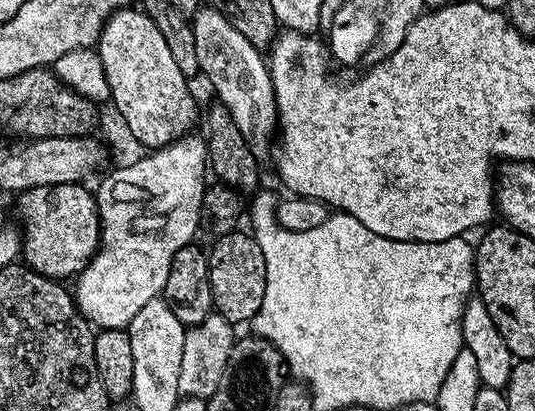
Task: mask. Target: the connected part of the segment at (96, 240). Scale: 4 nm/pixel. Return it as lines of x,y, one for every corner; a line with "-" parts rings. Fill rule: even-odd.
64,183
63,185
36,185
31,189
21,190
17,194
18,197
18,217
22,220
20,224
20,236
22,238
22,251
20,254
21,260
25,262
29,268
35,269
38,273
43,273
46,277
51,279
63,279
62,277
73,278
75,275
82,272
82,268
94,258
95,253
100,248
102,239
102,224
98,222
98,203
93,192
86,190
87,186
82,183

